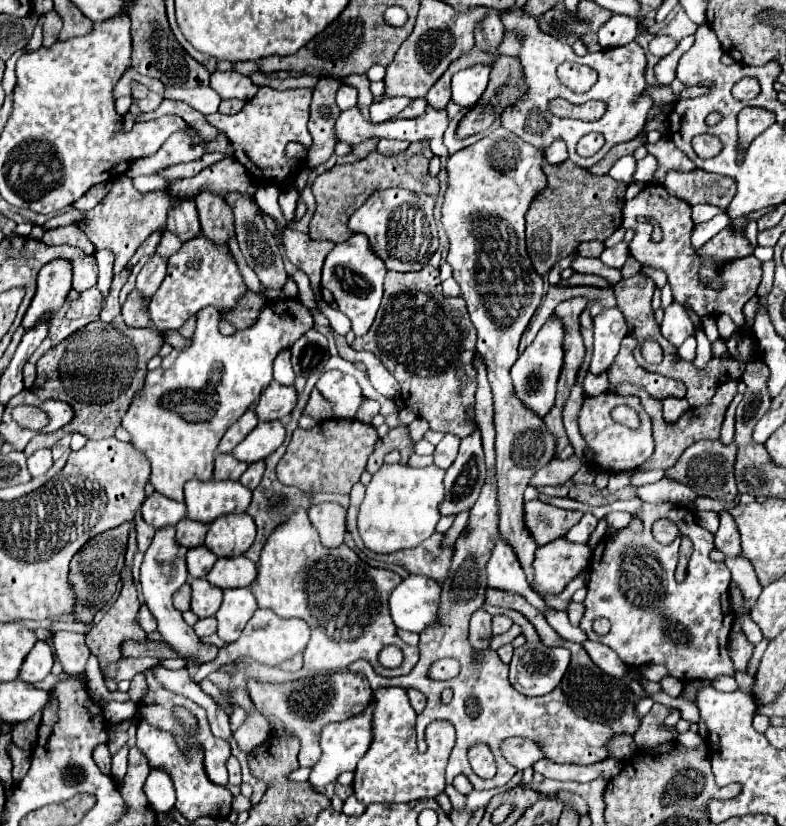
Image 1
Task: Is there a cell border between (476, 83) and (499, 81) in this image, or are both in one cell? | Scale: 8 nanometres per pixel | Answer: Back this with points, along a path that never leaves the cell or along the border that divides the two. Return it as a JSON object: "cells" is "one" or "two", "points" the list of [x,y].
{"cells":"two","points":[[467,109],[470,109],[472,106],[474,106],[474,104],[478,102],[478,100],[483,96],[483,93],[486,91],[490,79],[491,65]]}

